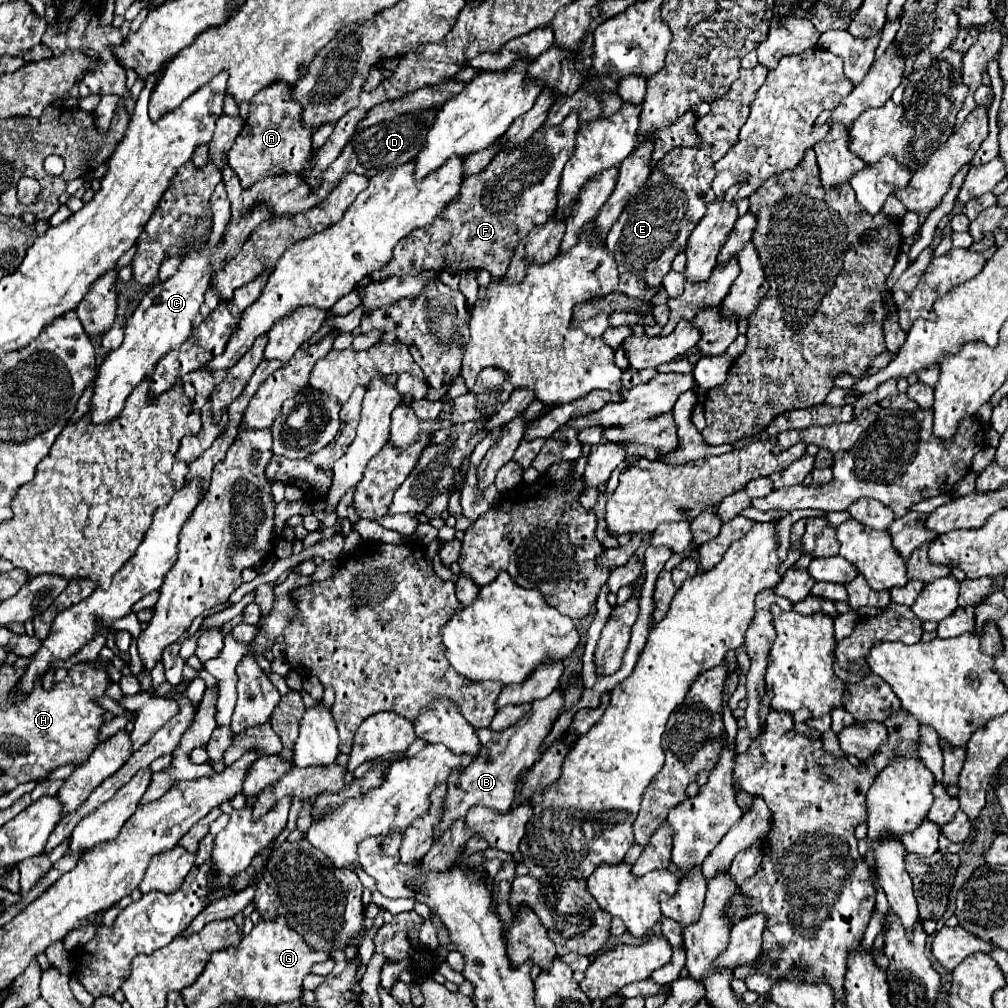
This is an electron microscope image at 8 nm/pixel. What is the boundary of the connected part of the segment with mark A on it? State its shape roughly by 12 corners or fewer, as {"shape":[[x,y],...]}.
{"shape":[[283,81],[251,99],[227,153],[243,189],[305,173],[311,129]]}

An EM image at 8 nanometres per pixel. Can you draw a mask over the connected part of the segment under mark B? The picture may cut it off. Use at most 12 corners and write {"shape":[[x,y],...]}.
{"shape":[[563,691],[503,733],[475,729],[481,753],[447,781],[445,827],[475,805],[507,813],[539,759]]}

